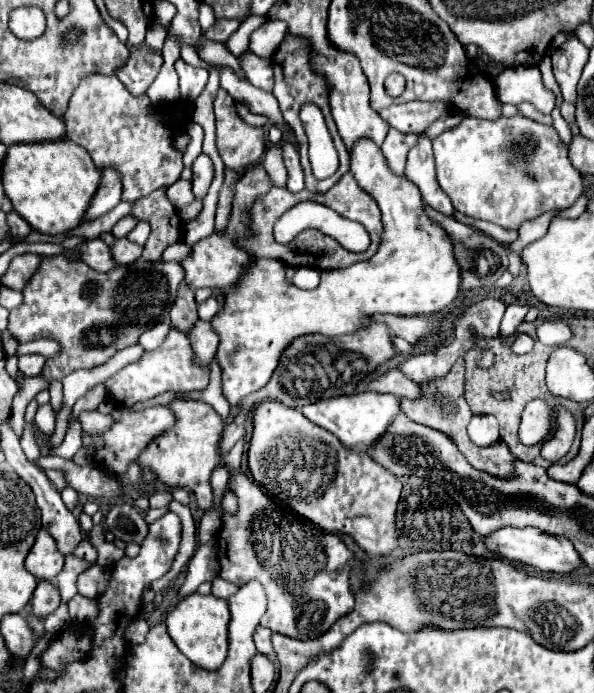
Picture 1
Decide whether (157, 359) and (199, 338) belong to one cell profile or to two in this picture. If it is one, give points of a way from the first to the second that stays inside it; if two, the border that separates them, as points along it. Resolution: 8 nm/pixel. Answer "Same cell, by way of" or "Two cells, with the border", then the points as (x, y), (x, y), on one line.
Two cells, with the border (186, 333), (186, 338), (189, 340), (189, 347), (192, 349), (193, 352), (193, 363), (196, 363), (199, 367), (202, 368), (209, 367)

